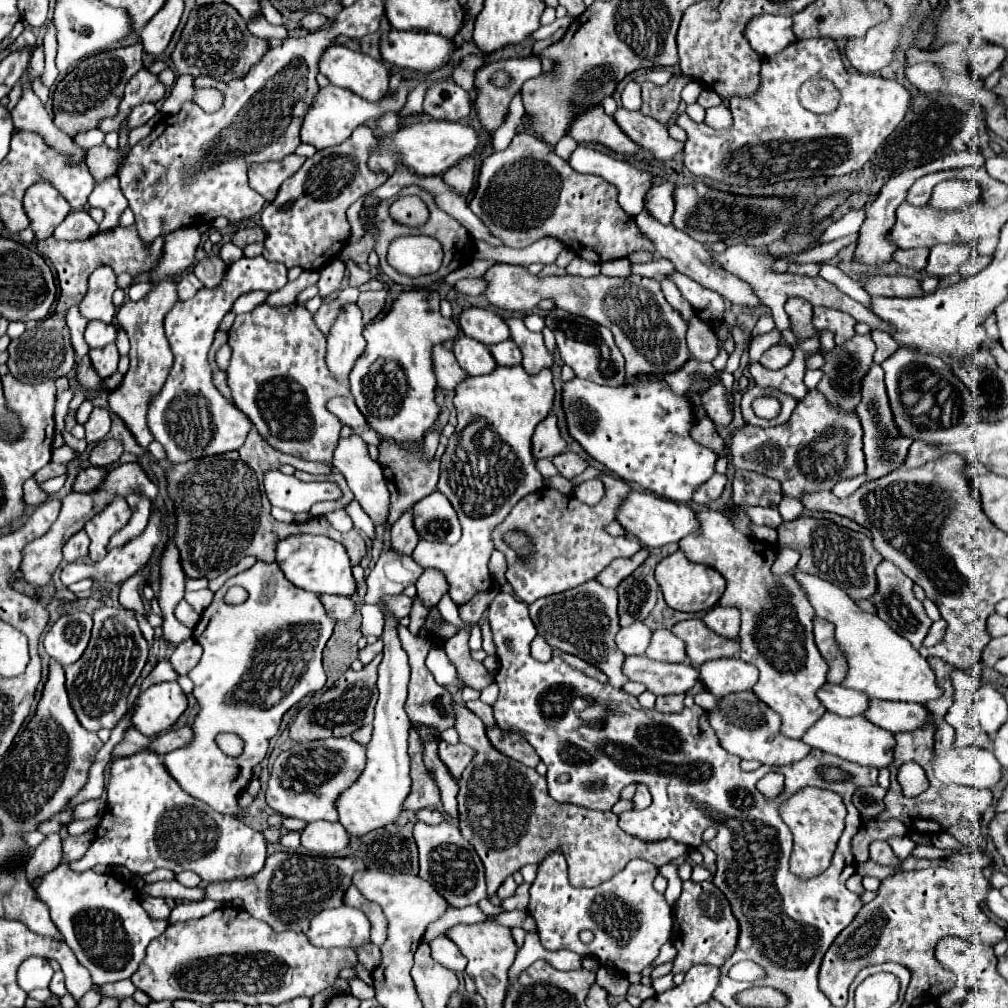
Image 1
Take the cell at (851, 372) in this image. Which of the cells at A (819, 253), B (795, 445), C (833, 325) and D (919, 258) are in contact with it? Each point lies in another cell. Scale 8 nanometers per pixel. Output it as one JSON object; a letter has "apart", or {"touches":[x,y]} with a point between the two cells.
{"A":"apart","B":{"touches":[833,403]},"C":{"touches":[846,341]},"D":"apart"}

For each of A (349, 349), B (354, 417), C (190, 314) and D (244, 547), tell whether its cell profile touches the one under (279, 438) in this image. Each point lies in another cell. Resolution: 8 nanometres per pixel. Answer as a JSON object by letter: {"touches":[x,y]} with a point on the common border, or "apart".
{"A":{"touches":[328,368]},"B":{"touches":[329,409]},"C":{"touches":[243,413]},"D":{"touches":[288,454]}}

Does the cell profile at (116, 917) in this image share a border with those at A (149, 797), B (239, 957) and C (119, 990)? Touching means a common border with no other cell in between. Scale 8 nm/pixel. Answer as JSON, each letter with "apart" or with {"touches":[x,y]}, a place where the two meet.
{"A":{"touches":[77,872]},"B":{"touches":[147,947]},"C":{"touches":[112,982]}}

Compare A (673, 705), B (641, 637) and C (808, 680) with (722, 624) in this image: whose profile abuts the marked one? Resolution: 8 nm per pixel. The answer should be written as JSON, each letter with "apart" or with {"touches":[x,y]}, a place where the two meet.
{"A":"apart","B":"apart","C":{"touches":[739,612]}}

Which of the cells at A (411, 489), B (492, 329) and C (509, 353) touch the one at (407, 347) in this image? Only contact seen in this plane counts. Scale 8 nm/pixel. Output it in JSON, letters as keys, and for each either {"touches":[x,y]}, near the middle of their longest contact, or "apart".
{"A":{"touches":[395,443]},"B":{"touches":[459,327]},"C":"apart"}

